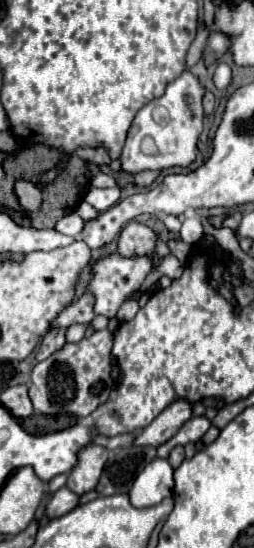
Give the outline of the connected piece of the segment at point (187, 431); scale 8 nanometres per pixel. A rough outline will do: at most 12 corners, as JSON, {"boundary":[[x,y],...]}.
{"boundary":[[205,416],[187,420],[157,456],[169,458],[175,446],[201,440],[211,426]]}

